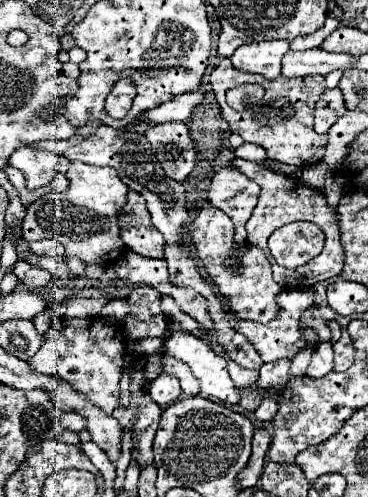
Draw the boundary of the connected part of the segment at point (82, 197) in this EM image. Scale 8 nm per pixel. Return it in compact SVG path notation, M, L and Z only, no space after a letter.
M70 163L66 173L70 185L64 193L40 197L26 209L22 237L32 243L38 239L58 239L66 247L68 257L78 257L84 263L110 265L124 253L116 213L124 207L128 187L120 181L114 167L96 167L86 163Z

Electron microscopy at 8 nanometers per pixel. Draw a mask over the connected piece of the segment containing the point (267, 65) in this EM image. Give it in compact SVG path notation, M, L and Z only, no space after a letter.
M262 41L262 43L250 43L242 45L234 55L230 57L232 65L246 73L258 73L264 79L276 79L280 75L280 61L284 53L288 51L288 41Z

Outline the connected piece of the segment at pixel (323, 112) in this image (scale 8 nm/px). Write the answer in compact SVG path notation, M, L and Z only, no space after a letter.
M326 89L322 97L316 101L316 123L314 129L316 133L328 133L328 129L334 125L338 117L342 117L348 109L344 107L344 97L342 91L336 89Z

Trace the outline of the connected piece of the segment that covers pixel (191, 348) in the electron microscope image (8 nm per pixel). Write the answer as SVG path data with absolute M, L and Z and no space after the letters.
M176 333L166 341L166 355L172 355L192 369L194 377L200 381L202 397L218 399L228 405L236 405L240 395L228 375L226 359L216 355L204 341L188 333Z

